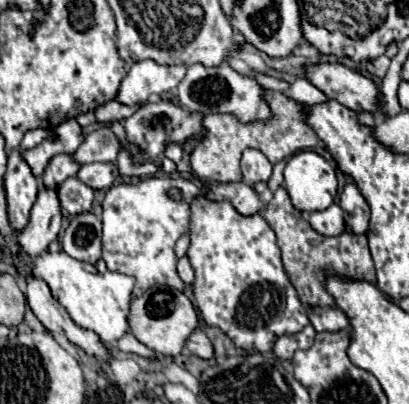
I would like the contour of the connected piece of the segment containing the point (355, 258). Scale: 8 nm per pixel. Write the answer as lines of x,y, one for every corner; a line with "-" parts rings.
282,186
274,192
274,198
268,202
262,216
268,222
268,226
276,232
278,248
282,252
284,270
286,270
286,274
288,274
292,286
296,288
298,298
304,306
334,306
334,300
324,290
324,270
340,274
340,276
350,276
350,278
376,282
374,262
372,262
372,256
370,256
370,250
368,250
366,236
344,232
340,236
326,238
326,236
318,234
302,218
302,214
292,206
292,202
288,198
288,192

